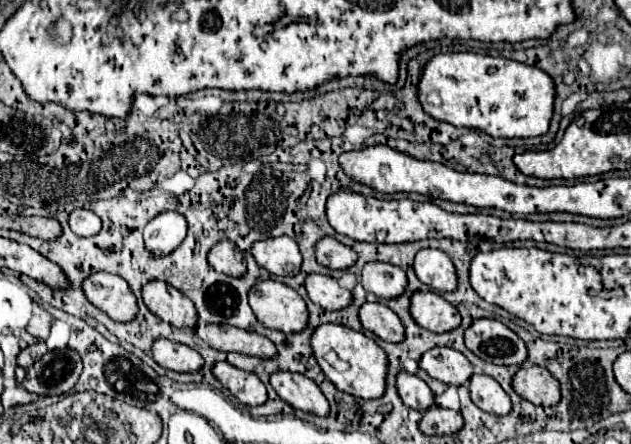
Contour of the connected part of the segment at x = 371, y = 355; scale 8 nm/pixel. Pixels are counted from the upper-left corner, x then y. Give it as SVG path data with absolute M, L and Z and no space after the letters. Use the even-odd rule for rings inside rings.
M320 325L316 331L314 331L314 337L312 337L312 349L314 349L314 357L316 361L320 363L324 375L344 393L350 393L354 397L362 397L362 399L378 399L384 395L386 391L386 373L388 373L388 355L384 353L384 349L370 337L366 337L364 333L360 331L354 331L354 329L348 329L344 325ZM334 349L340 359L344 361L350 361L350 369L348 371L336 371L334 367L330 367L326 361L324 361L324 355Z

